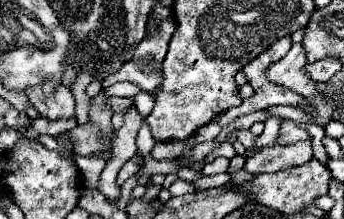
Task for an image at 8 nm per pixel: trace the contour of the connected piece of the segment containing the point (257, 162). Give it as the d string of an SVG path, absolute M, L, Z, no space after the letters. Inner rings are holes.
M304 140L302 144L288 144L288 146L266 146L260 150L250 150L246 154L244 170L250 174L262 174L266 170L278 172L284 166L300 166L312 158L312 140Z

